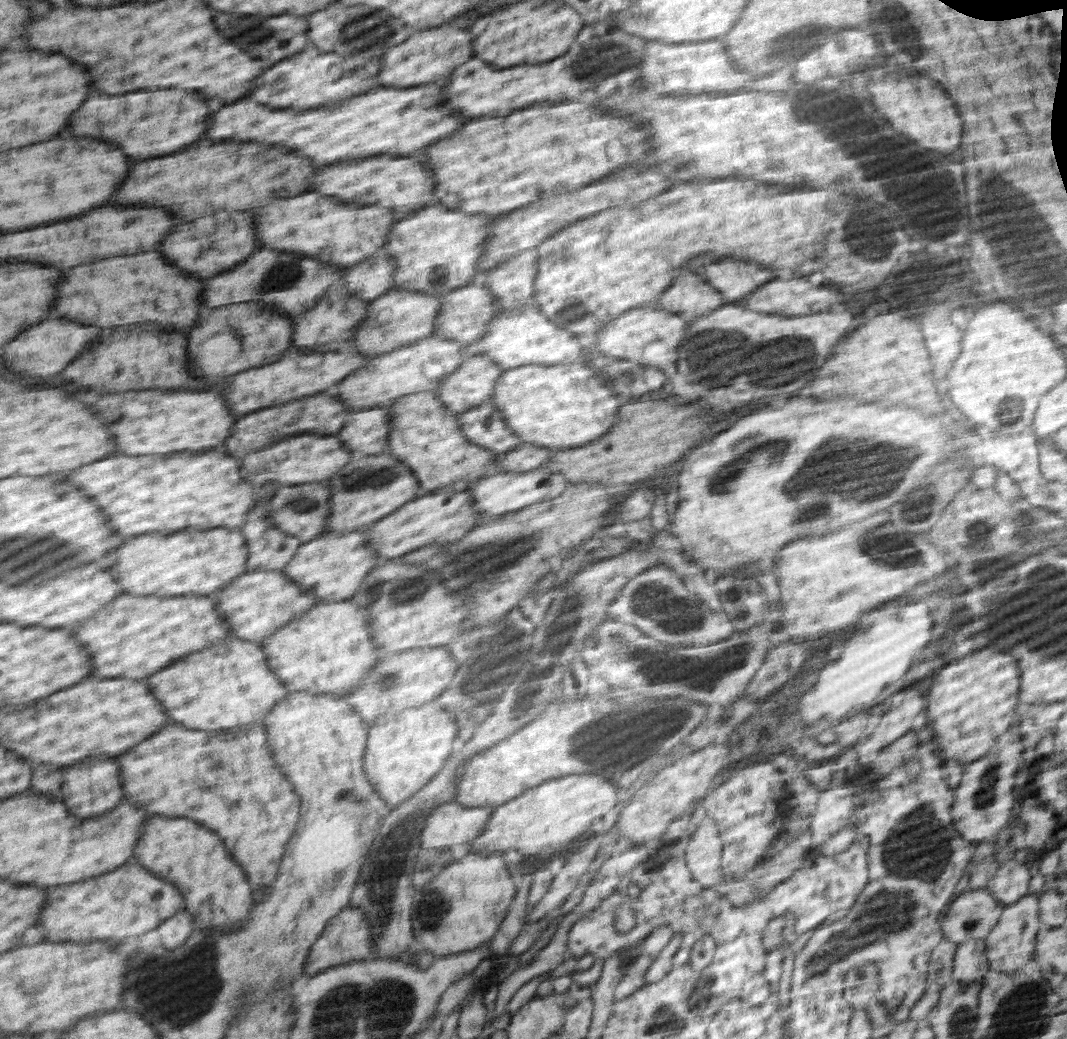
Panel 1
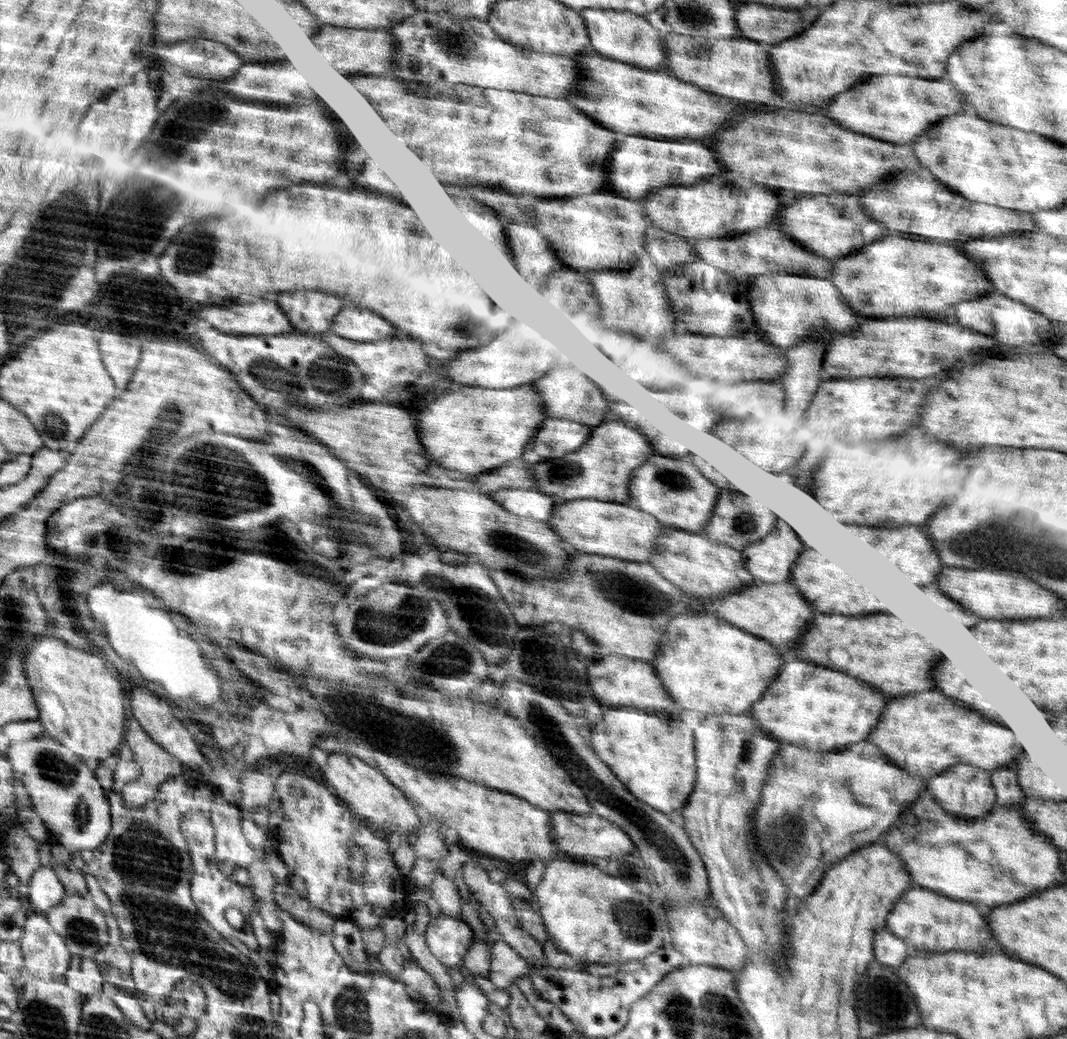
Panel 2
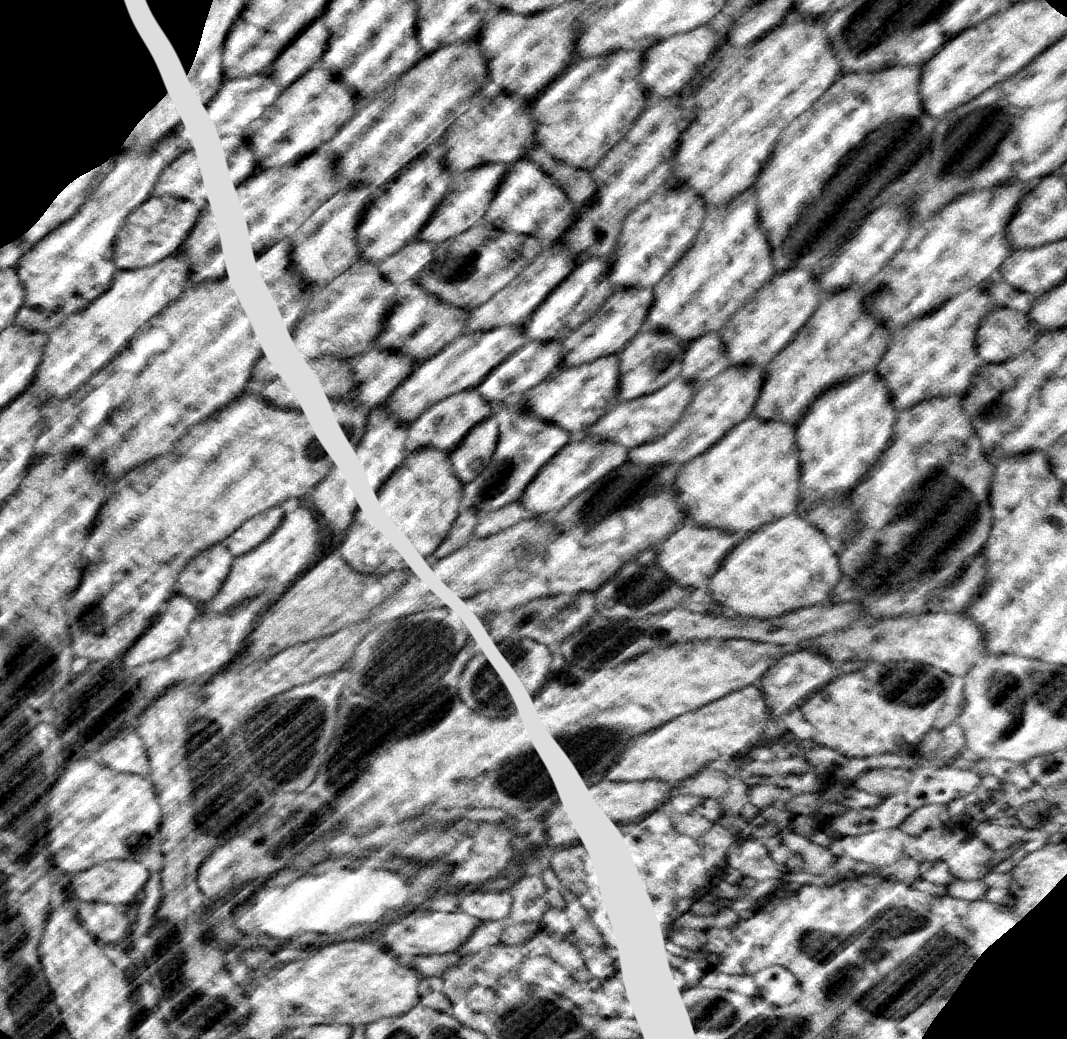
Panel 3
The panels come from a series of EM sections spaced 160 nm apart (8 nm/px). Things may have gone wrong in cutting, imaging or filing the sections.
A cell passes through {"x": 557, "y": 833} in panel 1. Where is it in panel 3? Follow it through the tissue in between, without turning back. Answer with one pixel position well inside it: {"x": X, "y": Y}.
{"x": 679, "y": 750}

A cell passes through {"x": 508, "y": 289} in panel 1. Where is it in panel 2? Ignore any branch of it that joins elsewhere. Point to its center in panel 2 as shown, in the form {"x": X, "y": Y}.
{"x": 531, "y": 252}

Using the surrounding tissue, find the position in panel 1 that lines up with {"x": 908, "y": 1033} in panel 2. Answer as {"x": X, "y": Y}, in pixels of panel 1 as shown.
{"x": 154, "y": 1016}

